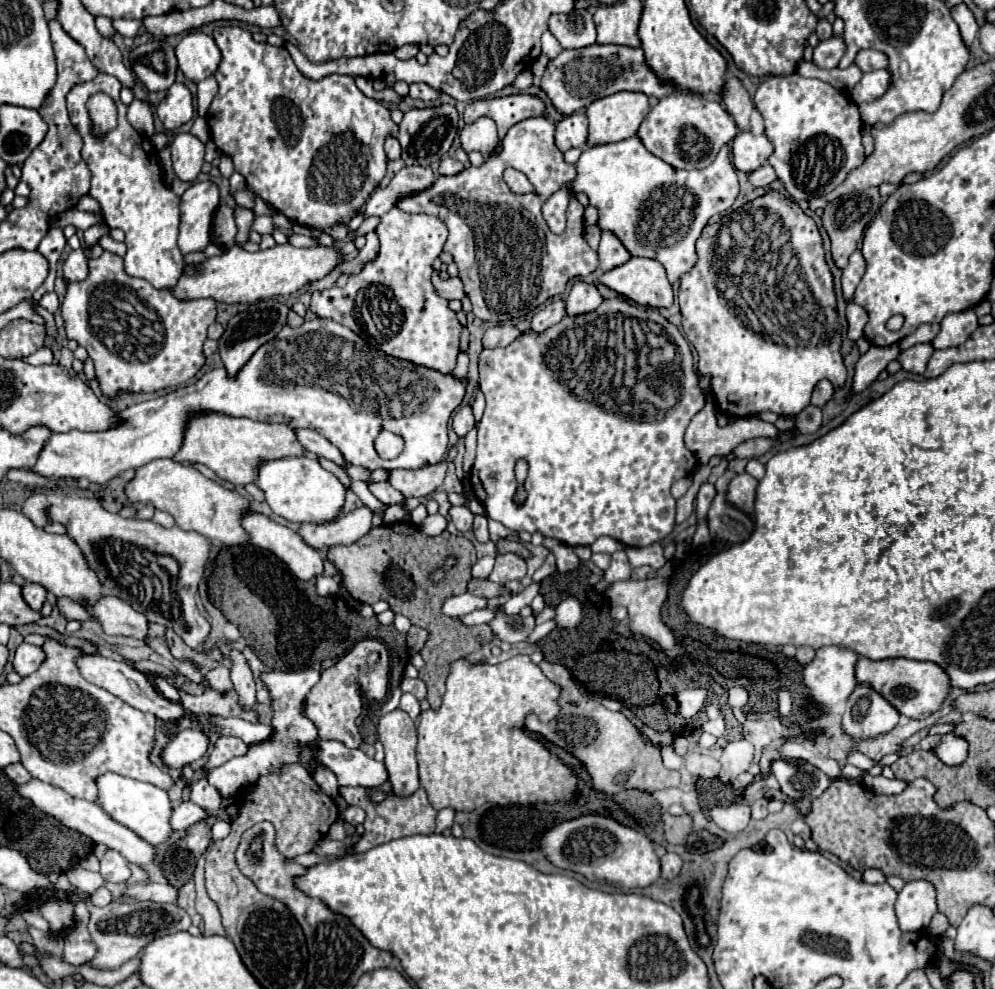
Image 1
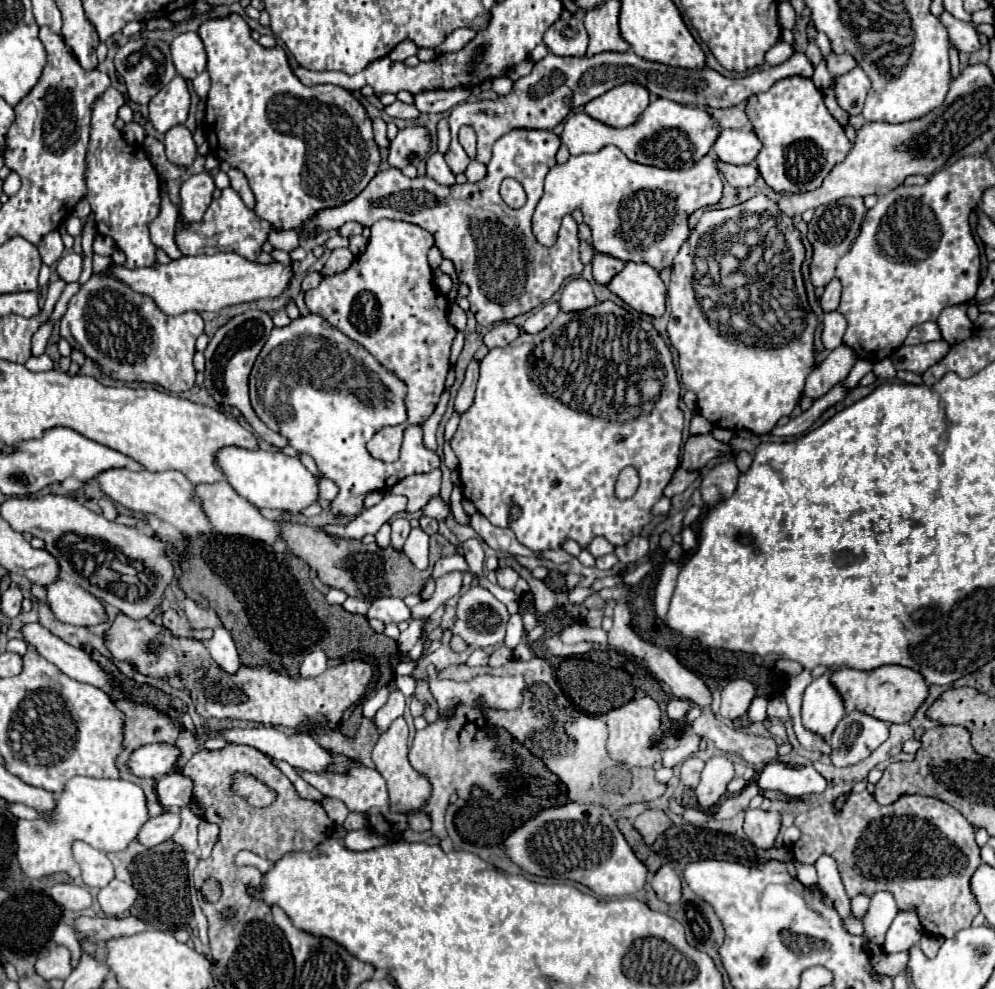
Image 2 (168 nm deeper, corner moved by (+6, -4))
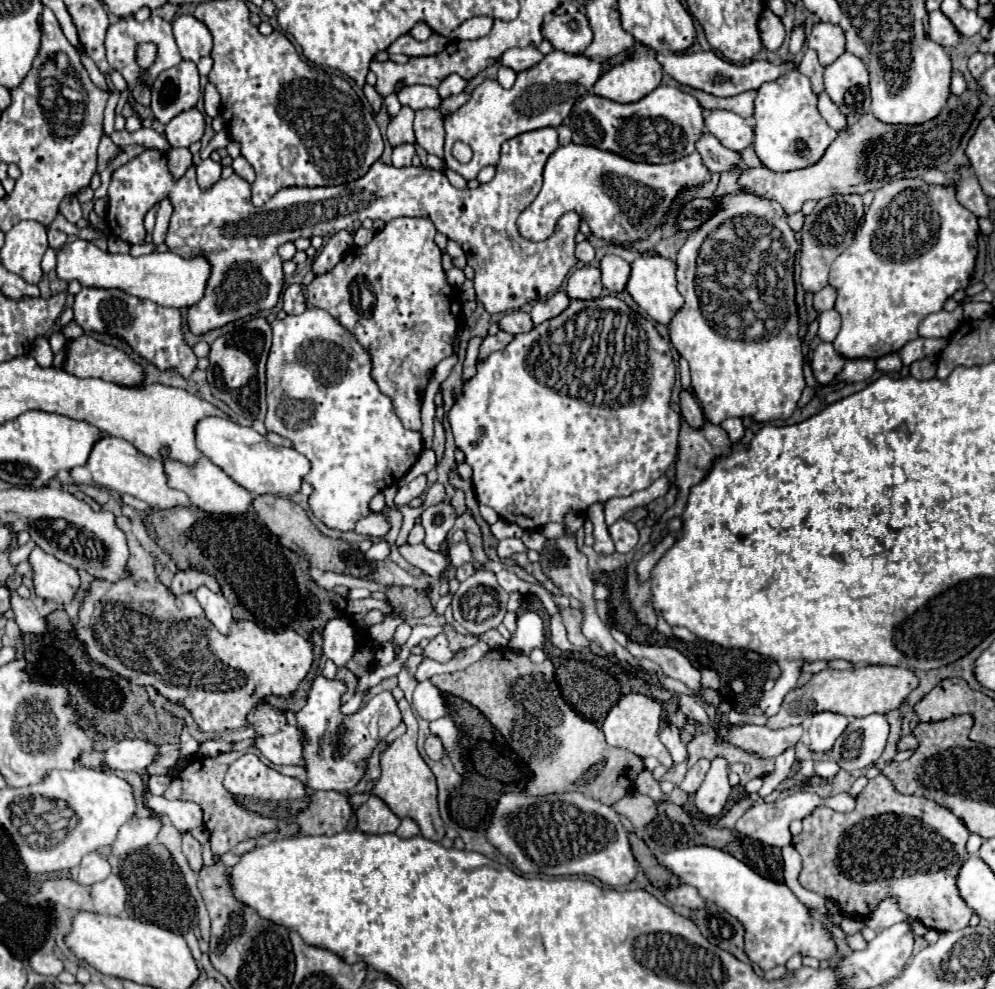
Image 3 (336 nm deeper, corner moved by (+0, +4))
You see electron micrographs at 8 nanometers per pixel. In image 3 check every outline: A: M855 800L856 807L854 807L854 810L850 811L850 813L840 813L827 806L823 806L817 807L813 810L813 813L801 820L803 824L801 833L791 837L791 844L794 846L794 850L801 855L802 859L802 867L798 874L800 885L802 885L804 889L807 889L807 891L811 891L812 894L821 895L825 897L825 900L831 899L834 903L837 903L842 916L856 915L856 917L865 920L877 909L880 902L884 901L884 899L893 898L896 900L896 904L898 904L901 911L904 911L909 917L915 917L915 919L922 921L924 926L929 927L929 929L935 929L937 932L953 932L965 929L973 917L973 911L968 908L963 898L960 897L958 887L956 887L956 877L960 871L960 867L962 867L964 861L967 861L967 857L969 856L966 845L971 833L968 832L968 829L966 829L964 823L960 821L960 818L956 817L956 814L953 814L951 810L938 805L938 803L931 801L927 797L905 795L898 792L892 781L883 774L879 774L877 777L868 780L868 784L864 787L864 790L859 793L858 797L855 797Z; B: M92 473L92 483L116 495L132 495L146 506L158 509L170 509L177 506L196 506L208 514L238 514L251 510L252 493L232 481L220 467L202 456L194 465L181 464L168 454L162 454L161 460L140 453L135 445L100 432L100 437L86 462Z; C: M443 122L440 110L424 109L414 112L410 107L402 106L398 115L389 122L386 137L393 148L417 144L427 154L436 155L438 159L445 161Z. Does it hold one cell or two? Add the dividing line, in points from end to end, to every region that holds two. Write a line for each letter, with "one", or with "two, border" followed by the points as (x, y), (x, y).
A: one
B: two, border (161, 460), (167, 484), (171, 488), (181, 490), (193, 505)
C: two, border (415, 112), (412, 129), (417, 143)

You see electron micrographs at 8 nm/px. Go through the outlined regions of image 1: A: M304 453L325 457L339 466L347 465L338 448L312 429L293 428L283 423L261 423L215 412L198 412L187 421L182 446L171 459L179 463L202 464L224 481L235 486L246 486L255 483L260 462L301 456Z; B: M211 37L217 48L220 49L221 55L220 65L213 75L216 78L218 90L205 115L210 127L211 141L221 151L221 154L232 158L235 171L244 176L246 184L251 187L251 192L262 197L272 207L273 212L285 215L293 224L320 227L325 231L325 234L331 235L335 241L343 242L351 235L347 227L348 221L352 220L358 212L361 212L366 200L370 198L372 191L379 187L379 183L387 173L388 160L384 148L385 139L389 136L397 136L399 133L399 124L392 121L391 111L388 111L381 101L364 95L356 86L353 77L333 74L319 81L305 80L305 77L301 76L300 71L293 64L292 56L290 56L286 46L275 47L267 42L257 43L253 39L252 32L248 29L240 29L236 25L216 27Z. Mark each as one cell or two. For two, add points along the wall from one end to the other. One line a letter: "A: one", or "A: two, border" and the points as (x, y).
A: two, border (295, 428), (295, 438), (305, 452)
B: one

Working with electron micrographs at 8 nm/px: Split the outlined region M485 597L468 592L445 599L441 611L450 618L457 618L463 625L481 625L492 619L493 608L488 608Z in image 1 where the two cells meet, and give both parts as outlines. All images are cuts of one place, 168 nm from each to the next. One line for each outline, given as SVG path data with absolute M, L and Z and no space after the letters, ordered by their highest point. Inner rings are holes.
M468 592L460 595L453 595L453 597L443 601L441 611L450 618L458 618L476 609L485 608L487 606L486 599L485 597L472 595Z
M486 606L482 609L476 609L475 611L472 611L467 615L462 615L457 619L458 621L460 621L460 623L463 623L463 625L481 625L487 623L487 621L490 621L490 619L492 619L493 614L493 608L488 608Z

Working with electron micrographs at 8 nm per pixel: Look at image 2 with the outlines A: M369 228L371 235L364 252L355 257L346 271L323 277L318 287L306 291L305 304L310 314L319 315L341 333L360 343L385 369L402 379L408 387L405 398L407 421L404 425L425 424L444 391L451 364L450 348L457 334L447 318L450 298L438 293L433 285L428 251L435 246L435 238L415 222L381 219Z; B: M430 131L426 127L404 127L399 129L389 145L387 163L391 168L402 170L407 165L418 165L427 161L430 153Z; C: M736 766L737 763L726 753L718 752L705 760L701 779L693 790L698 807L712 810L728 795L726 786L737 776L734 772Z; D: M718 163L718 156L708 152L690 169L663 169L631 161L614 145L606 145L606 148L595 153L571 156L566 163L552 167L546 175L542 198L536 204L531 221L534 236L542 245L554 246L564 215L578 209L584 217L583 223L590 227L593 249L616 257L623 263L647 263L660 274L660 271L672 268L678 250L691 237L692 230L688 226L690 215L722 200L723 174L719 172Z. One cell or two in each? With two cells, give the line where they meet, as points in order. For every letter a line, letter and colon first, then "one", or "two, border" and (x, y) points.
A: one
B: one
C: one
D: one

